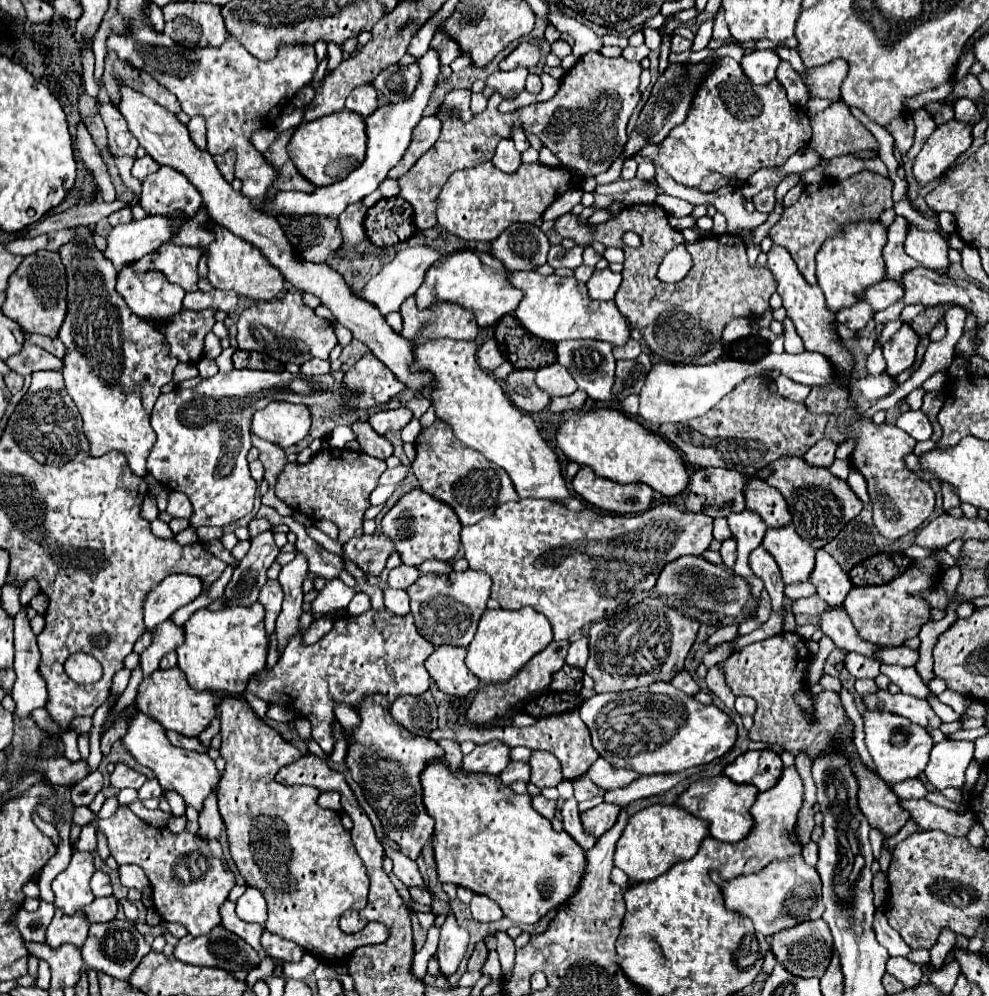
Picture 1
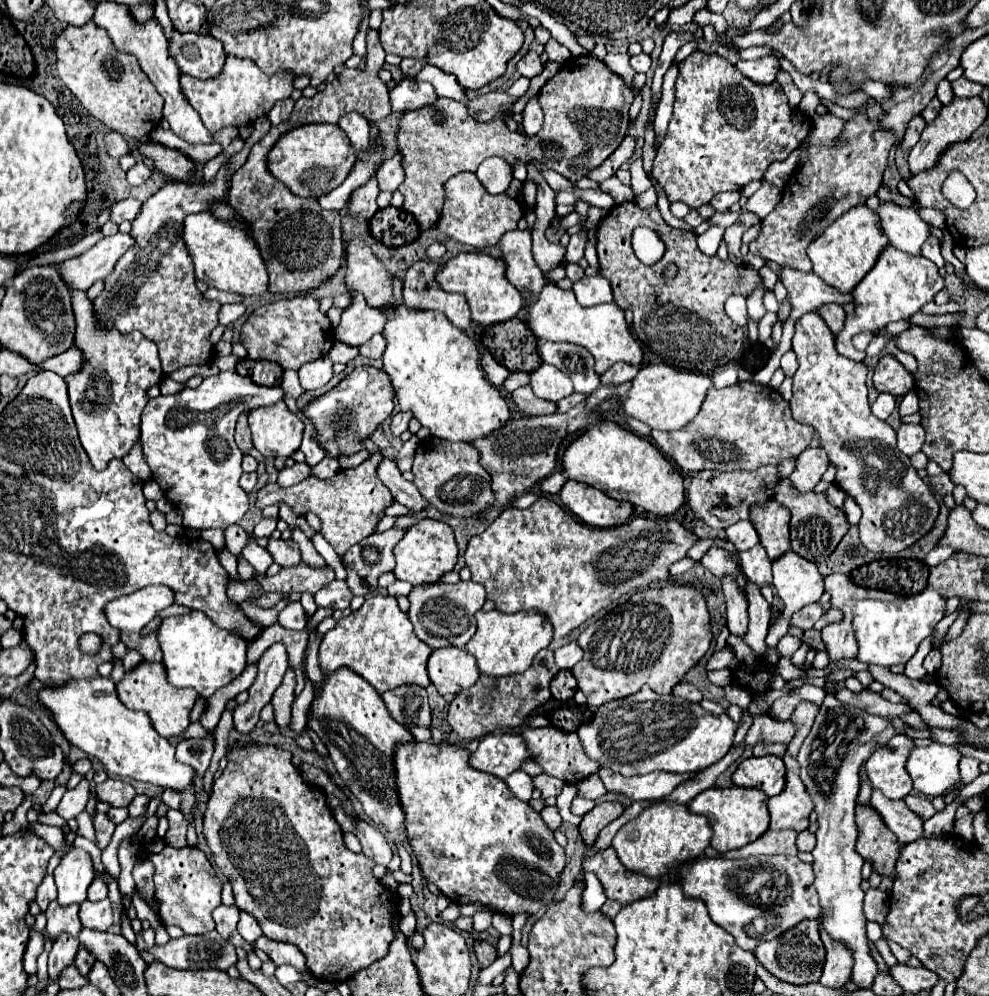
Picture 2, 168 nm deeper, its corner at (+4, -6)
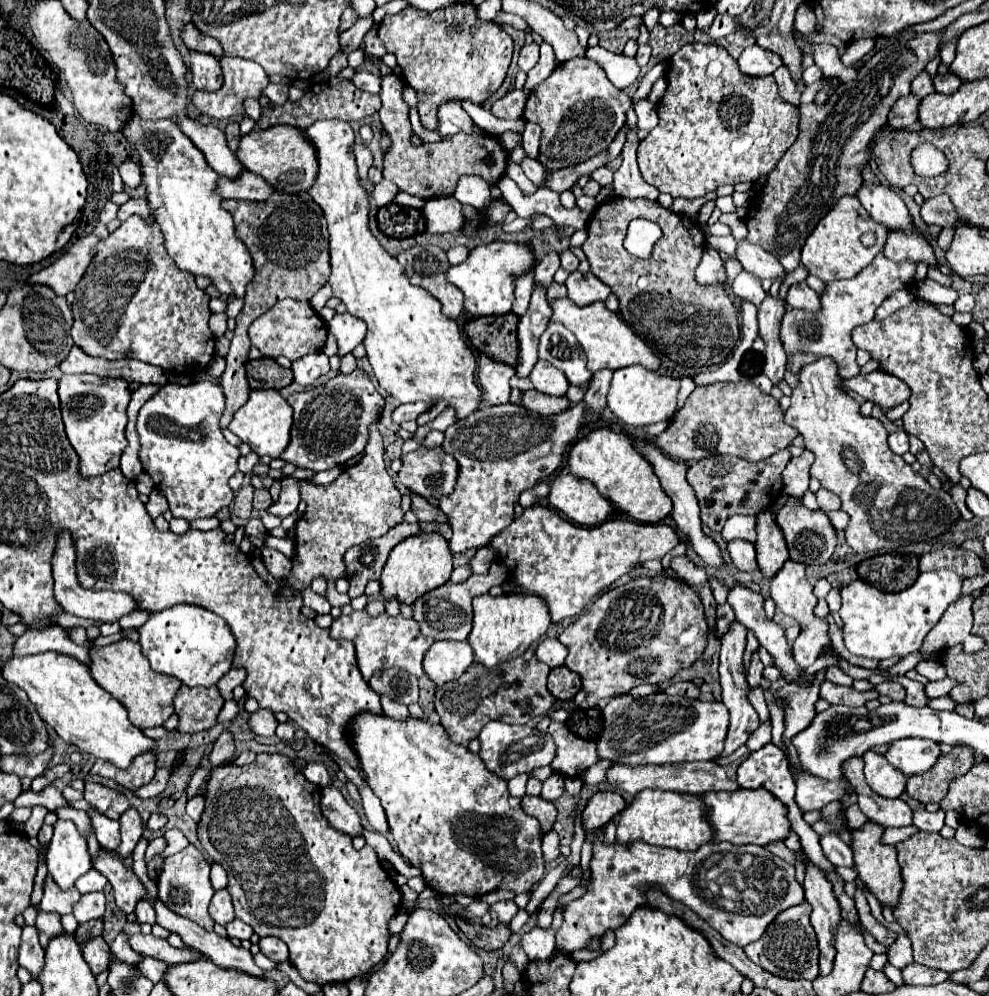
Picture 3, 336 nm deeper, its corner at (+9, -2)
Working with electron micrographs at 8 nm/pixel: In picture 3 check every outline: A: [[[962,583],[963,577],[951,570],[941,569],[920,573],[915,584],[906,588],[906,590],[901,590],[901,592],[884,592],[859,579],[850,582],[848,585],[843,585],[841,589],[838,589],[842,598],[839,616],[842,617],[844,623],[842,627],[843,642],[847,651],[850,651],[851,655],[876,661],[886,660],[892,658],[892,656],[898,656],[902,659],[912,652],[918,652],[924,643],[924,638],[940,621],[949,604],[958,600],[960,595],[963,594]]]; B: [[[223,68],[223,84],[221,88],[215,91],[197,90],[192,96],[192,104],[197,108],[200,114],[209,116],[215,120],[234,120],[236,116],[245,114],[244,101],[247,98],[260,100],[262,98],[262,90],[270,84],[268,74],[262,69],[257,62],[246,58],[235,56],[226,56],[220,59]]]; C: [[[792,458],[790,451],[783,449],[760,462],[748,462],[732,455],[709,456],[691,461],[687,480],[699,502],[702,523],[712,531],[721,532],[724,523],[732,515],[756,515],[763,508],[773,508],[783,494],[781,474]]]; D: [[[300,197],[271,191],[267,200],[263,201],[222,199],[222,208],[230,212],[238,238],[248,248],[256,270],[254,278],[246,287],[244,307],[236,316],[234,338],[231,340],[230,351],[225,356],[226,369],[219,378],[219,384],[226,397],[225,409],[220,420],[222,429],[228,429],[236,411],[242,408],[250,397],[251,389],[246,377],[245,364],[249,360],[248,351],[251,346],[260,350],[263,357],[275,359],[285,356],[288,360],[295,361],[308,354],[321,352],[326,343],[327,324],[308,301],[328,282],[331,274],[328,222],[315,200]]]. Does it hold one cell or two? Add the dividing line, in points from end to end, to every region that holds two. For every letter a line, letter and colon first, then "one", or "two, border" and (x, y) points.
A: one
B: one
C: one
D: two, border (307, 301), (285, 297), (274, 303), (248, 327), (247, 335), (251, 345)

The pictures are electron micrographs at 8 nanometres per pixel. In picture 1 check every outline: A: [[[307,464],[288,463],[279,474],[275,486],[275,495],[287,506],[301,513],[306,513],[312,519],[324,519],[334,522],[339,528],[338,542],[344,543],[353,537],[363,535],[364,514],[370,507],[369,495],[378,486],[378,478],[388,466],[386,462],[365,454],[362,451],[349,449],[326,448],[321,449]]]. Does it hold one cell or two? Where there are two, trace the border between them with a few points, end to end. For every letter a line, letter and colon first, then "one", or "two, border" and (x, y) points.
A: one

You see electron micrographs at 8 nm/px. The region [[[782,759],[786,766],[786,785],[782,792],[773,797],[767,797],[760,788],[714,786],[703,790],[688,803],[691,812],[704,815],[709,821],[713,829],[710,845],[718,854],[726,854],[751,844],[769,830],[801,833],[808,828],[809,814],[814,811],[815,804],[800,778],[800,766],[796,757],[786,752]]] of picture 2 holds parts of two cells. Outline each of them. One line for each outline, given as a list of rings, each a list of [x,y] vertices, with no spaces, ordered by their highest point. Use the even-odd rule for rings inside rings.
[[[786,752],[782,759],[786,766],[786,785],[782,792],[767,799],[770,830],[801,833],[808,828],[809,814],[814,811],[815,804],[800,778],[796,757]]]
[[[732,786],[729,788],[711,787],[695,796],[688,808],[694,814],[706,816],[713,837],[710,845],[718,854],[726,854],[730,850],[738,850],[746,844],[755,842],[770,830],[770,815],[767,806],[768,797],[760,788]]]

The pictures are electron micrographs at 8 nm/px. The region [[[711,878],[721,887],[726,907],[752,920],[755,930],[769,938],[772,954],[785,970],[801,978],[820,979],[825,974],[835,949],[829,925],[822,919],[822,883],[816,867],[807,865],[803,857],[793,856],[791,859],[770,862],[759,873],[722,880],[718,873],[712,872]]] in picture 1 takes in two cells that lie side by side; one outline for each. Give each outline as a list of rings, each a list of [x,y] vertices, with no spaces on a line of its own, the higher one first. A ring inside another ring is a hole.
[[[803,857],[770,862],[759,873],[722,880],[718,873],[712,872],[711,878],[721,887],[726,907],[752,920],[755,930],[768,938],[801,922],[822,919],[821,878],[816,867],[807,865]]]
[[[823,919],[808,920],[798,926],[786,928],[773,934],[770,949],[778,963],[785,970],[801,978],[821,978],[825,974],[835,953],[834,942],[829,925]]]

